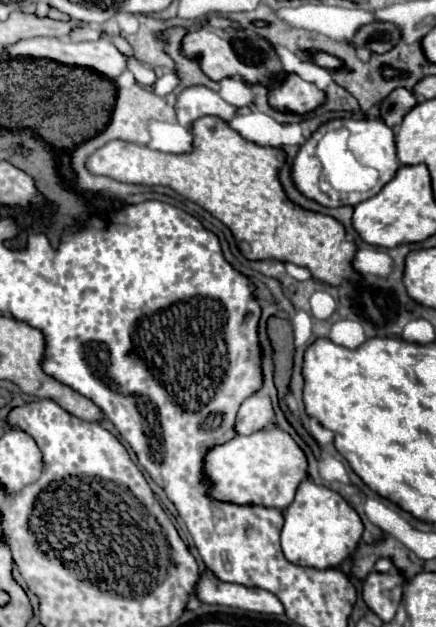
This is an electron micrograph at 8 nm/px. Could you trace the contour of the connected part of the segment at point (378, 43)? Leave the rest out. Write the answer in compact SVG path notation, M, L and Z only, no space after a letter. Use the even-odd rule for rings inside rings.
M372 22L372 24L366 24L358 30L354 42L358 46L364 46L368 48L370 52L388 52L392 46L396 46L400 38L400 30L390 24L390 22Z

